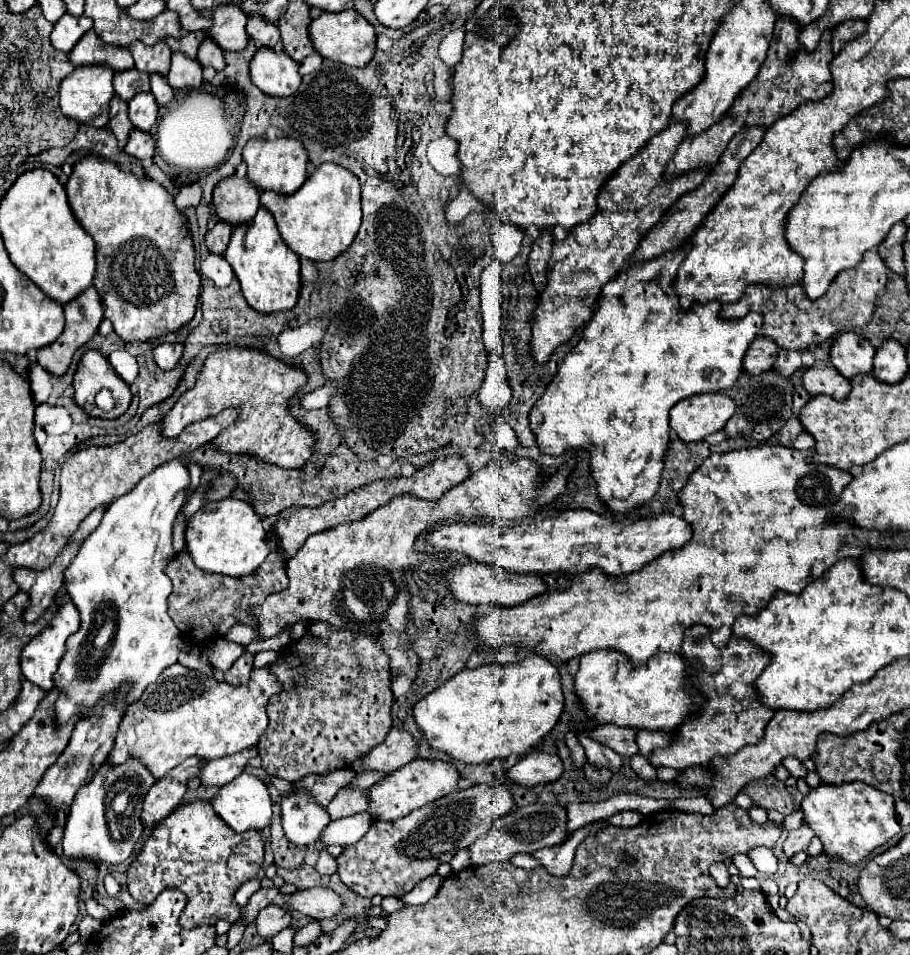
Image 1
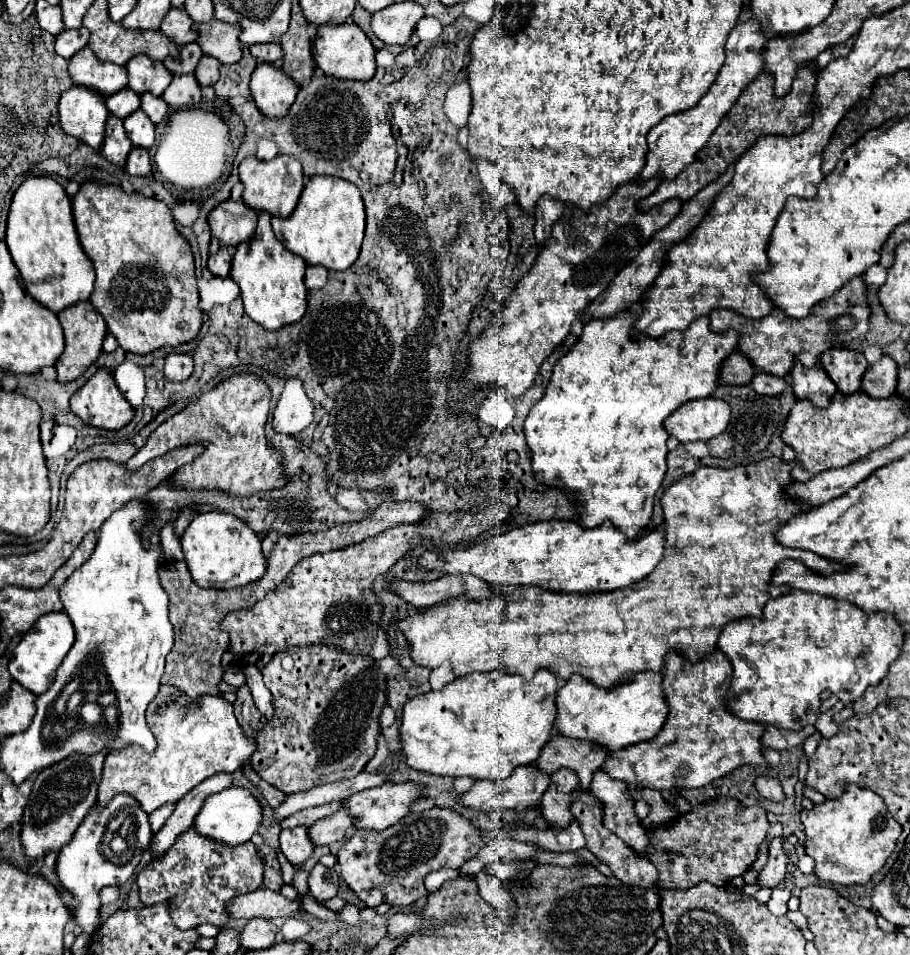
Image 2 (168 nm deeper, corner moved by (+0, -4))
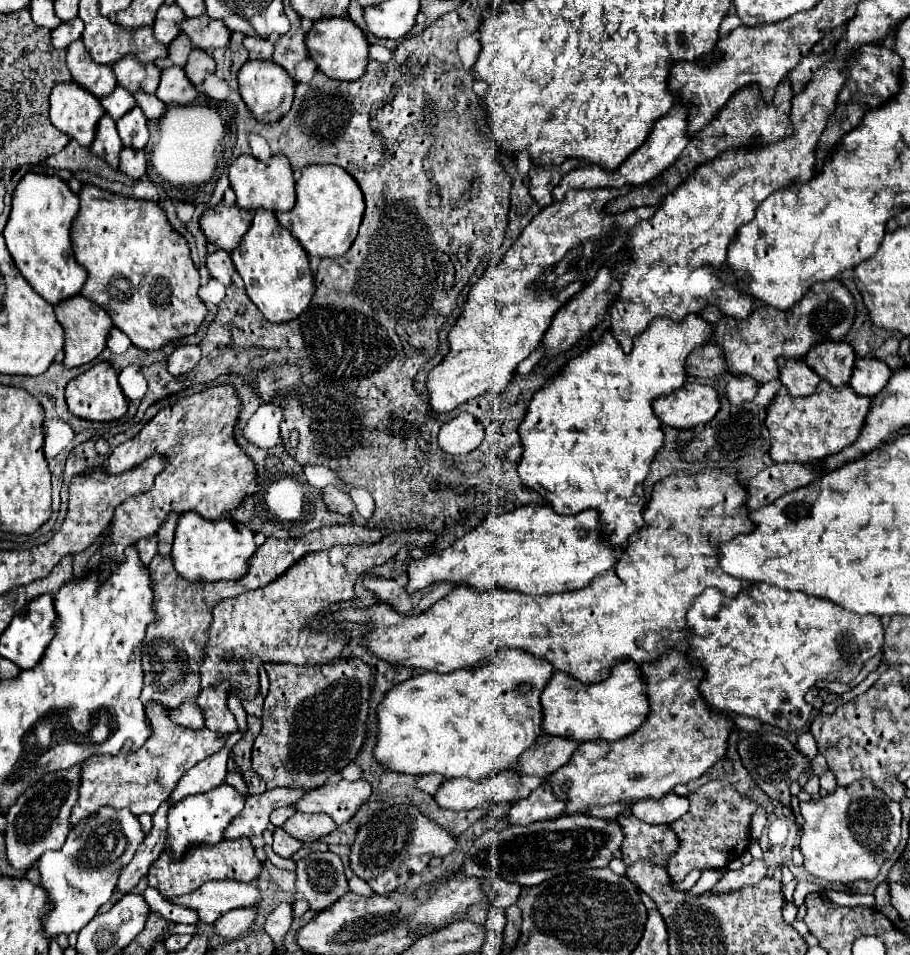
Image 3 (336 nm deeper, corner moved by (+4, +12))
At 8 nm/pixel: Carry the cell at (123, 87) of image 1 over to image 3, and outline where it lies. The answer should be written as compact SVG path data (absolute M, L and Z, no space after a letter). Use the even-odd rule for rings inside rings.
M115 86L115 90L111 94L107 94L107 96L103 96L99 102L101 102L101 106L105 108L105 112L113 120L121 118L125 112L129 112L129 108L135 106L133 94L129 90L125 90L125 88L119 88L119 86Z

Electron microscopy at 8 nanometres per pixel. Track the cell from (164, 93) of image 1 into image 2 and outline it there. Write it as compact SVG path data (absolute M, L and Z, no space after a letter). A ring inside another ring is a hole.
M149 92L141 96L141 110L149 116L149 120L155 126L163 124L167 120L167 116L169 116L169 106L161 98L157 98L157 96L149 94Z

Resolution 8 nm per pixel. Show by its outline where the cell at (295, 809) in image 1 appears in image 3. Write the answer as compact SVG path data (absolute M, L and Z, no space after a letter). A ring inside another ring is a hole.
M281 826L273 830L273 850L283 856L283 858L291 858L293 852L297 852L299 848L303 848L301 840L295 840L291 834L287 834Z

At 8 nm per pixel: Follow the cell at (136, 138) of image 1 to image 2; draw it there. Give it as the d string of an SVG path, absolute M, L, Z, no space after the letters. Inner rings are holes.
M133 148L129 158L127 158L125 172L131 174L131 176L149 176L151 174L149 152L145 148Z

